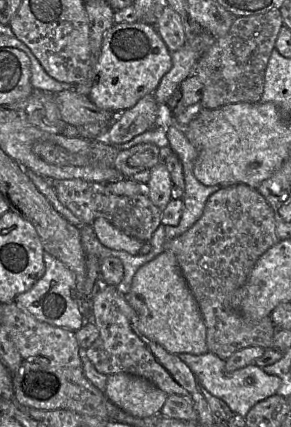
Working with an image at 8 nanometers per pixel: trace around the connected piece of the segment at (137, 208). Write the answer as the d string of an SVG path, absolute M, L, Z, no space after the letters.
M83 179L52 181L59 201L84 224L92 225L95 219L105 218L123 233L143 242L150 242L154 231L161 224L162 210L146 194L119 196L109 192L106 184Z

